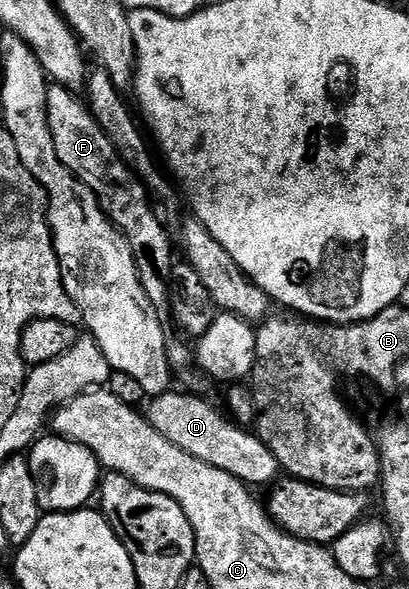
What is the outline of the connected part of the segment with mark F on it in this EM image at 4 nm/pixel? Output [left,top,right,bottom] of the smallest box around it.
[48,83,176,314]

